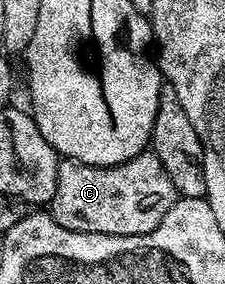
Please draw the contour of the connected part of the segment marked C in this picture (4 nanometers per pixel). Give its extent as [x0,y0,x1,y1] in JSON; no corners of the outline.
[49,153,177,235]

